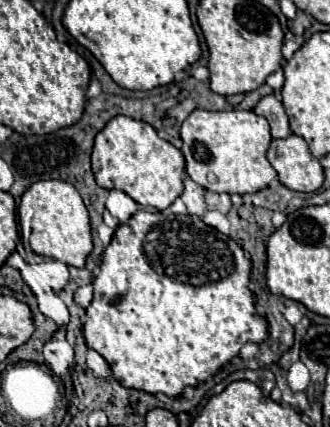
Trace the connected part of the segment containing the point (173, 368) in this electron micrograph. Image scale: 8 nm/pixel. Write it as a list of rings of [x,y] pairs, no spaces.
[[[139,210],[133,218],[135,220],[131,220],[129,224],[123,224],[123,226],[117,228],[111,244],[105,248],[101,272],[93,280],[93,302],[87,308],[87,322],[85,322],[83,334],[85,334],[87,346],[93,348],[95,352],[99,352],[107,360],[107,364],[109,364],[109,368],[113,372],[113,378],[121,386],[133,388],[133,390],[141,390],[141,392],[147,392],[147,394],[181,396],[185,388],[197,386],[199,382],[205,382],[207,376],[215,374],[223,364],[227,364],[231,358],[235,358],[239,354],[239,350],[241,350],[243,344],[247,344],[247,342],[261,344],[267,338],[269,324],[255,310],[253,294],[249,290],[251,260],[245,258],[245,252],[243,252],[243,248],[237,242],[233,242],[229,236],[217,232],[215,228],[209,228],[201,218],[189,216],[189,214],[177,216],[177,214],[171,214],[171,212],[147,212],[147,210]]]

